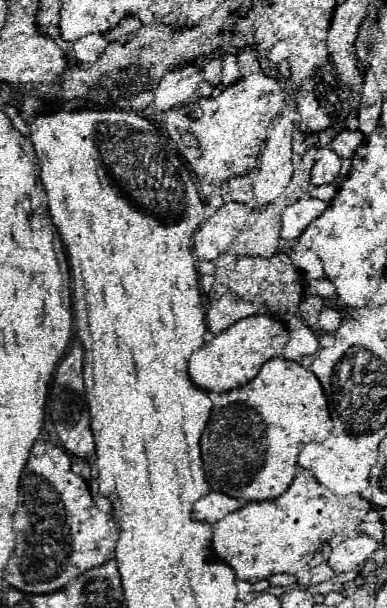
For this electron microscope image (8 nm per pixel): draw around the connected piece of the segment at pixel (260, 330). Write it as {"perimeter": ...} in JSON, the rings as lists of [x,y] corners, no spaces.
{"perimeter":[[[253,314],[245,320],[231,324],[201,350],[197,350],[189,362],[189,378],[205,392],[229,392],[247,384],[263,366],[265,360],[279,356],[287,342],[287,332],[281,320],[273,314]]]}

